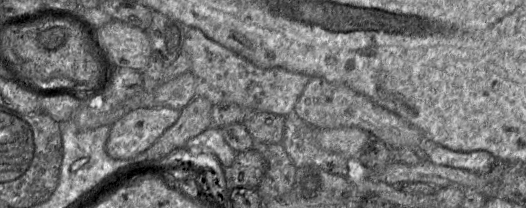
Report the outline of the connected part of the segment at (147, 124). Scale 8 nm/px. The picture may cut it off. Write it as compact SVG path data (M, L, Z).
M168 107L130 111L111 126L106 153L116 160L136 157L174 125L180 114L181 110Z

